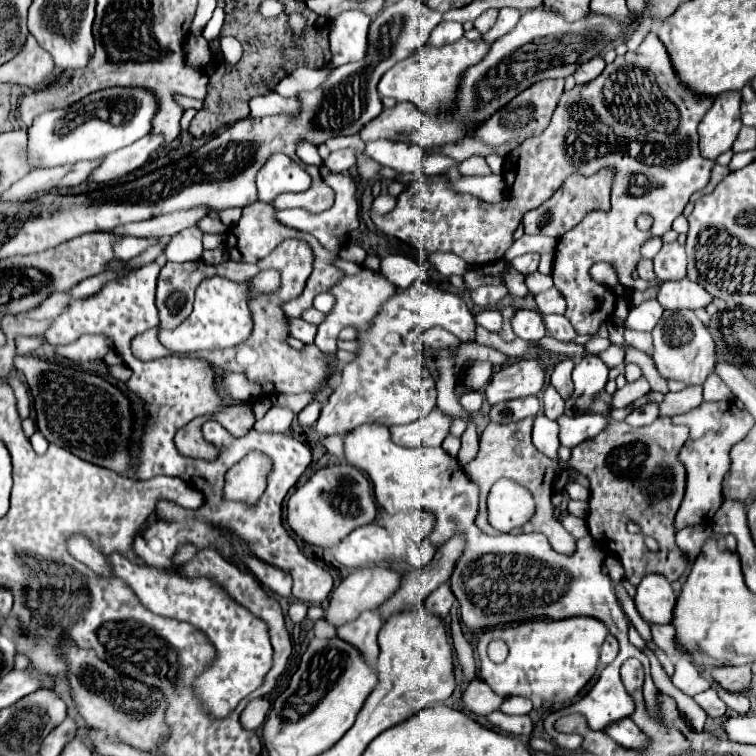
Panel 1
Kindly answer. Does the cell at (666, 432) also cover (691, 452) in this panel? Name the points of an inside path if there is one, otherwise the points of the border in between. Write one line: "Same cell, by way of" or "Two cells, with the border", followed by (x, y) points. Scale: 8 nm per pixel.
Two cells, with the border (671, 418), (673, 424), (685, 425), (689, 429), (689, 437), (686, 444), (682, 447), (682, 450), (679, 450), (679, 460), (684, 464), (687, 480)

